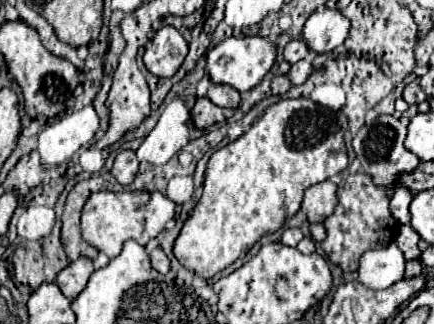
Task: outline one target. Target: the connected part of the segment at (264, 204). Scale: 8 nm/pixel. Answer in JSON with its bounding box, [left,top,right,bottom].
[173,97,349,279]

